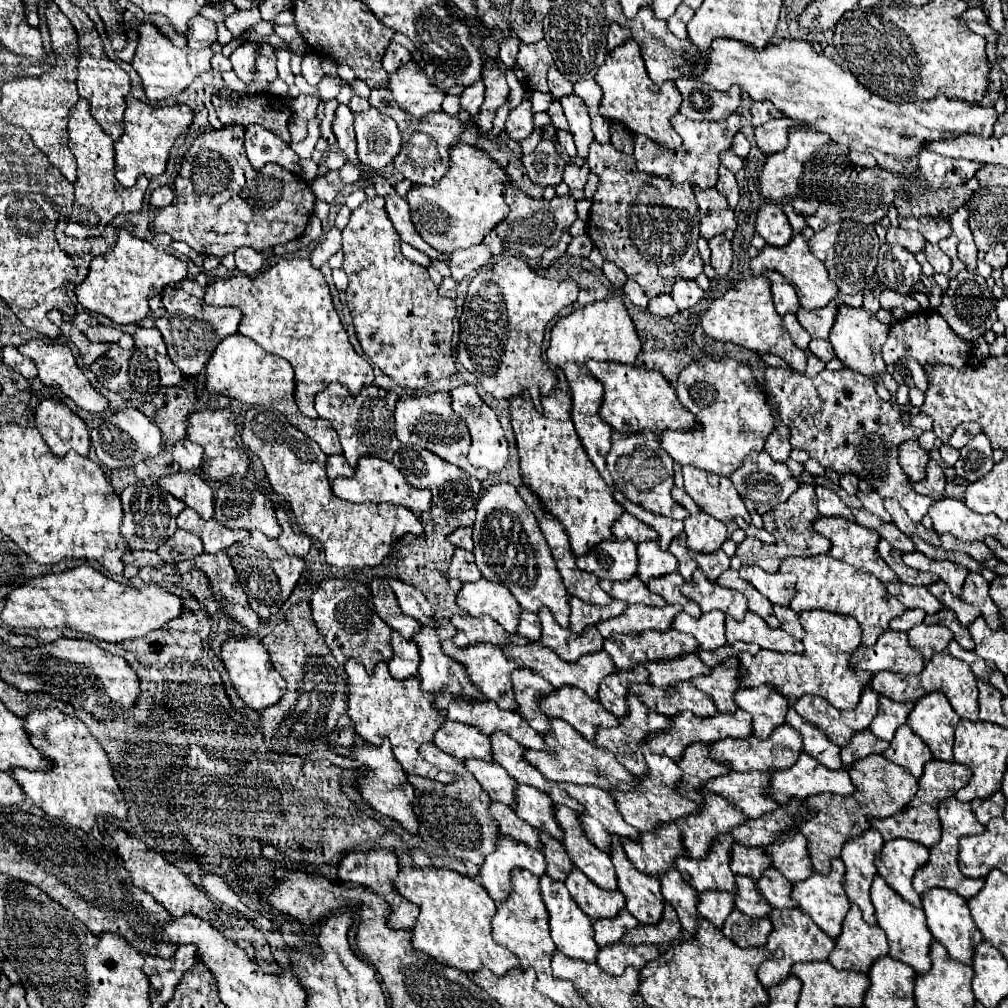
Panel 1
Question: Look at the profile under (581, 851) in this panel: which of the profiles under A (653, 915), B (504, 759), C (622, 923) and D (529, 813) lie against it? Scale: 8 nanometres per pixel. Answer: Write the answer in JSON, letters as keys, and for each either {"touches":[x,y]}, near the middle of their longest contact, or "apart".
{"A":{"touches":[615,872]},"B":{"touches":[569,807]},"C":"apart","D":{"touches":[558,823]}}

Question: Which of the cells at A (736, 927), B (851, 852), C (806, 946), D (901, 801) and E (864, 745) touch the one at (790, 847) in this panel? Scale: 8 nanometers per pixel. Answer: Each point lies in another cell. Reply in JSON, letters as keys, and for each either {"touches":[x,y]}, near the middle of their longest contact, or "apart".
{"A":"apart","B":"apart","C":"apart","D":{"touches":[808,848]},"E":"apart"}

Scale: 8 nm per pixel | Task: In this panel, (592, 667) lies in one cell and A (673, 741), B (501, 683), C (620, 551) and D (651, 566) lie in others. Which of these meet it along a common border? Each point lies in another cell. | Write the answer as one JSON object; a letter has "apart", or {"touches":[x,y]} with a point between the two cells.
{"A":"apart","B":{"touches":[509,658]},"C":"apart","D":"apart"}

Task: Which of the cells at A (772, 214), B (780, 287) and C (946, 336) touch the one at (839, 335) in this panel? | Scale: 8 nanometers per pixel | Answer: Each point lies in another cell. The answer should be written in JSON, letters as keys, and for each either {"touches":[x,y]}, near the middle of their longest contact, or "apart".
{"A":"apart","B":"apart","C":{"touches":[883,345]}}

